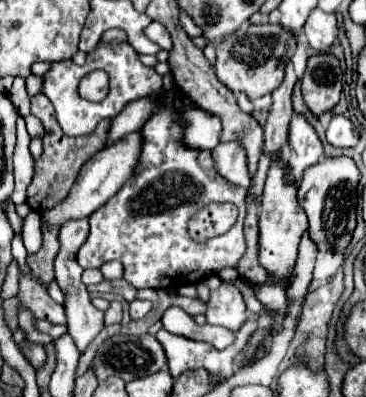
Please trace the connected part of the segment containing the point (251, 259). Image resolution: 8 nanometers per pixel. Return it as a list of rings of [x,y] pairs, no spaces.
[[[248,197],[246,199],[248,205],[248,215],[246,215],[246,253],[238,263],[238,271],[240,277],[258,285],[258,283],[268,283],[270,277],[268,273],[260,267],[258,263],[258,203]]]

